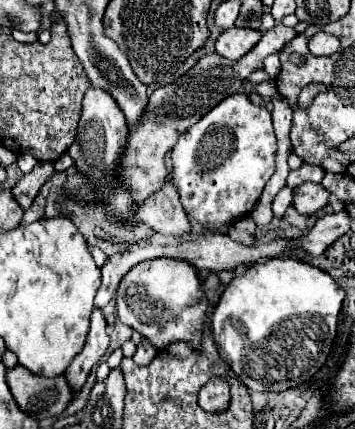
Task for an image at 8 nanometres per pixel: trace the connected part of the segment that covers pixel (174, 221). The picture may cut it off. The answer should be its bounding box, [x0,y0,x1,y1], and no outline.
[136,179,190,235]

